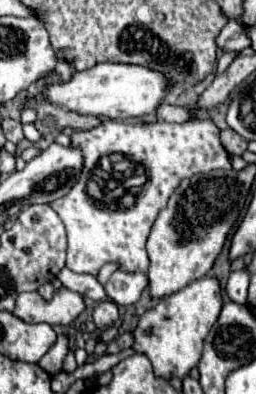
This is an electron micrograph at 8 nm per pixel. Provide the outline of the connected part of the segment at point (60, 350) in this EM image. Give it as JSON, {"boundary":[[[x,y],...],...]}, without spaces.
{"boundary":[[[58,334],[54,346],[42,356],[42,360],[40,360],[38,364],[40,364],[46,372],[56,374],[56,372],[62,370],[62,360],[64,360],[66,352],[68,352],[68,338],[66,338],[64,334]]]}

